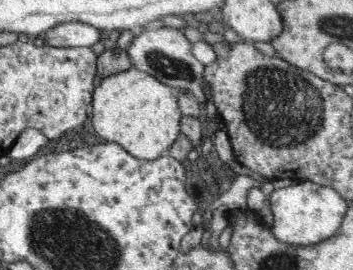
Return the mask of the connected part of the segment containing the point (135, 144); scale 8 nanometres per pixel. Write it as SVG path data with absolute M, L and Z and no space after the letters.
M131 67L125 73L111 75L101 81L97 89L93 89L93 105L91 119L95 131L141 161L155 161L159 157L171 155L169 149L177 143L181 129L181 107L175 89L163 85L151 75Z

